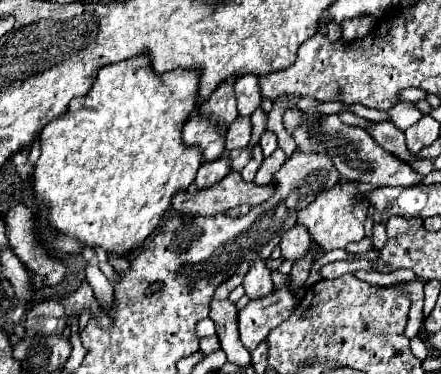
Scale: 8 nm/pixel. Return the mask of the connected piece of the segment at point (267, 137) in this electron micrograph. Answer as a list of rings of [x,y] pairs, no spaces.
[[[263,132],[263,136],[261,136],[261,150],[263,150],[263,156],[269,156],[271,152],[275,152],[277,150],[277,136],[273,134],[273,132]]]

